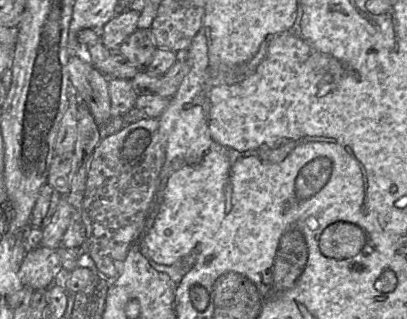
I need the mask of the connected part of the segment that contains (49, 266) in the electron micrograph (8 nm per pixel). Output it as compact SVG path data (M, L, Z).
M40 246L24 256L18 276L24 286L34 290L47 289L53 285L54 277L61 268L57 248Z

